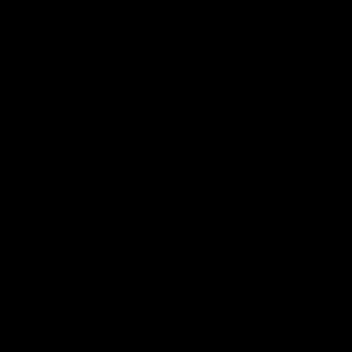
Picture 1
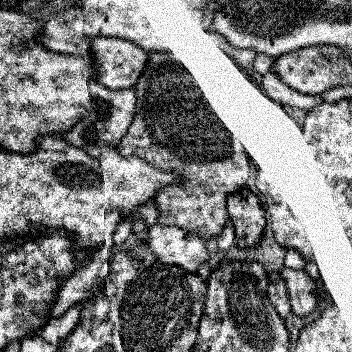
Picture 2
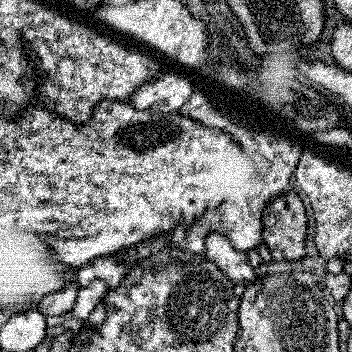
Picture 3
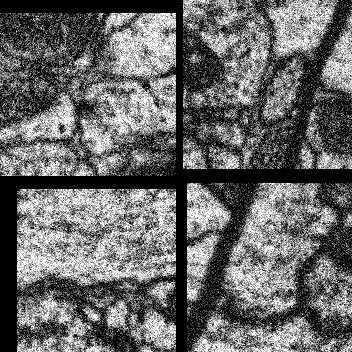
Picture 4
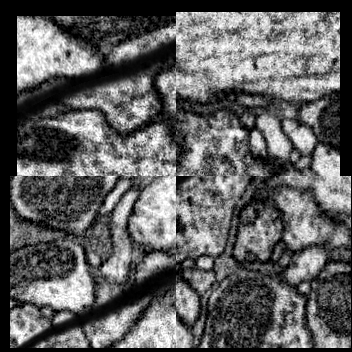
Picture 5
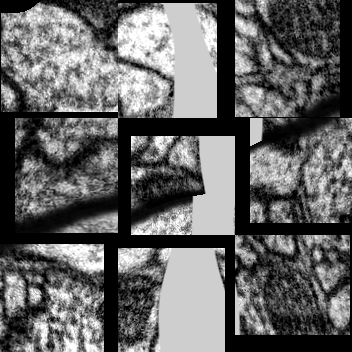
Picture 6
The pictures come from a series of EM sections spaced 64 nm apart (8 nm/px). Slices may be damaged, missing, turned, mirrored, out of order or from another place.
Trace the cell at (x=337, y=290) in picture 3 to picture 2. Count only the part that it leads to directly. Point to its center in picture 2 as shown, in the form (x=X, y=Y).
(x=277, y=287)

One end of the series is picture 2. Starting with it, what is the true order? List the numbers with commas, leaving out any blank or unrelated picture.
2, 3, 5, 6, 4

